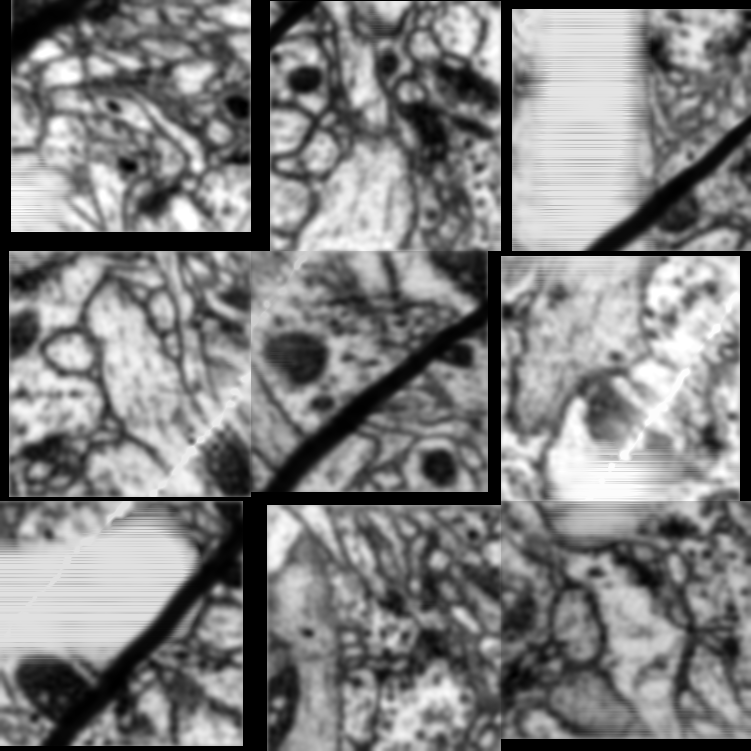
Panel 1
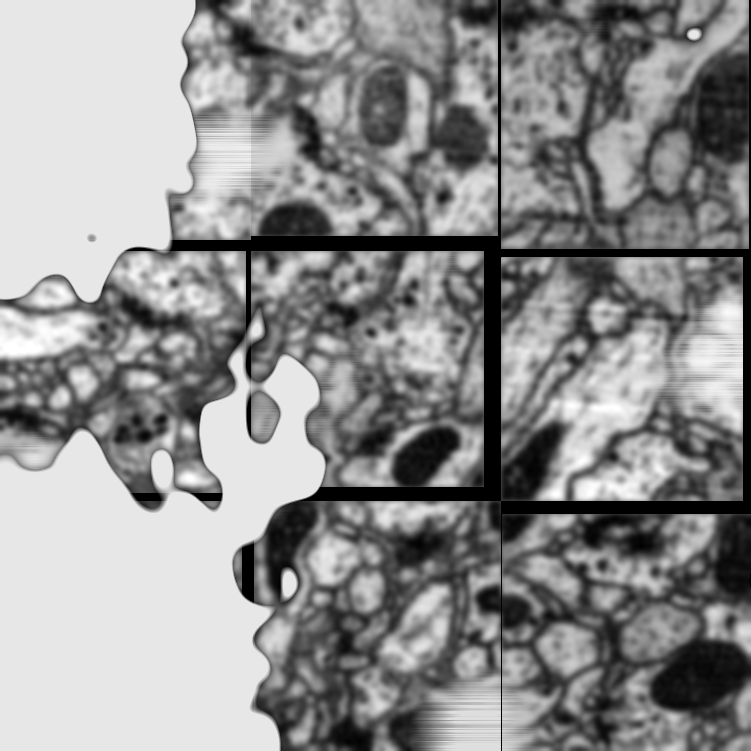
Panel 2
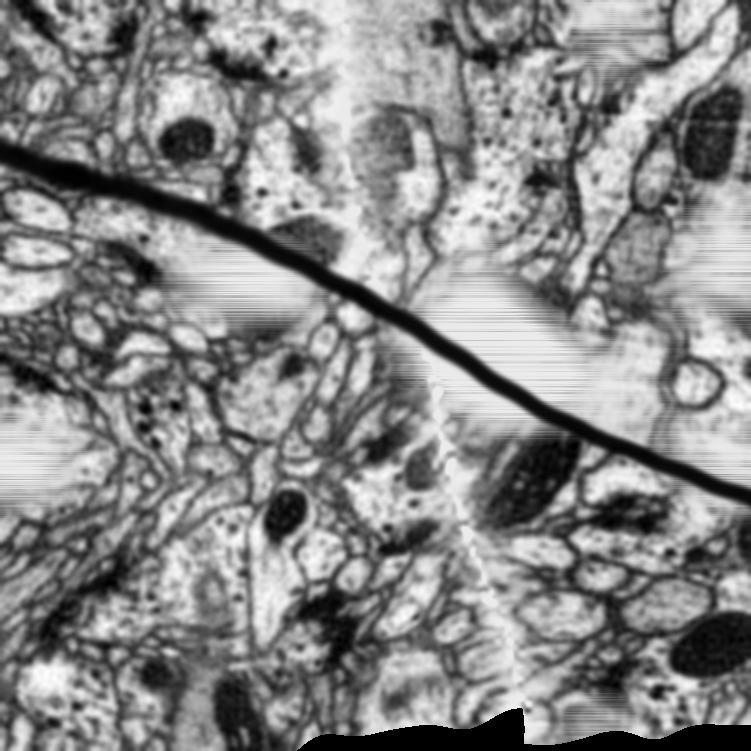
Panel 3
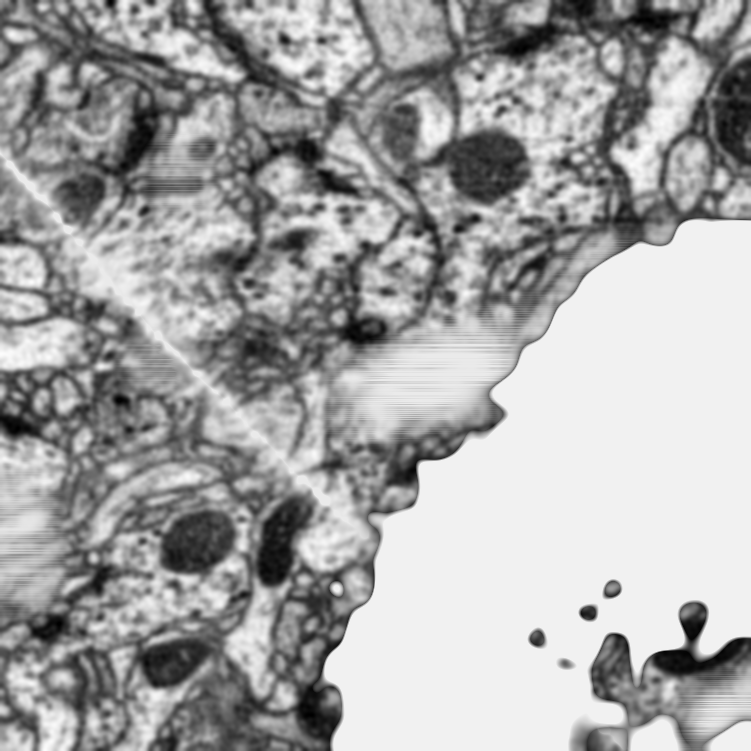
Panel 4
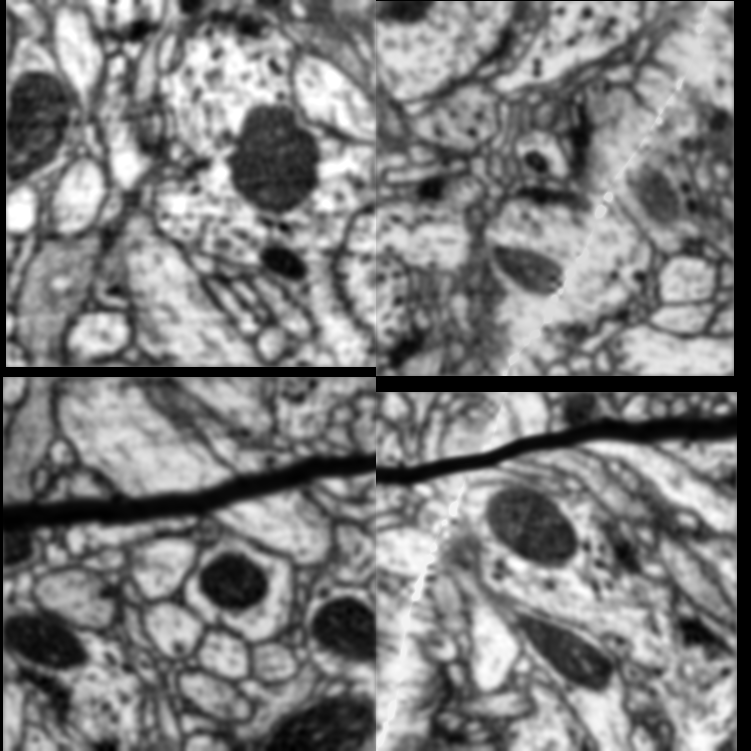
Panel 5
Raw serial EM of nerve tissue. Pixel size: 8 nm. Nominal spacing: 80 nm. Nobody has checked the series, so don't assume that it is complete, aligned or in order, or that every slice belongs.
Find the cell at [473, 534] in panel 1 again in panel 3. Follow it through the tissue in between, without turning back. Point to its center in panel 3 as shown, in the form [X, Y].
[58, 506]

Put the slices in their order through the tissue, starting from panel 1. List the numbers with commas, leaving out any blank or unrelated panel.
1, 3, 2, 4, 5

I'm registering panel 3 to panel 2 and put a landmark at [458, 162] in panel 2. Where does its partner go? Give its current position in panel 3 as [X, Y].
[459, 191]

